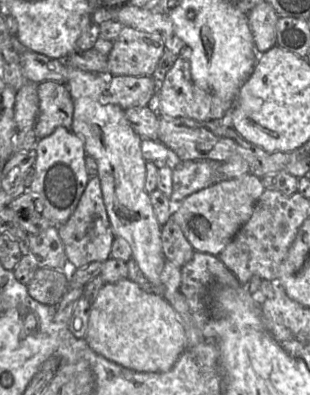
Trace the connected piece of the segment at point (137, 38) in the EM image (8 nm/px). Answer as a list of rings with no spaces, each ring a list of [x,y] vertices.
[[[124,26],[108,55],[109,76],[154,76],[165,52],[160,32],[145,32]]]

